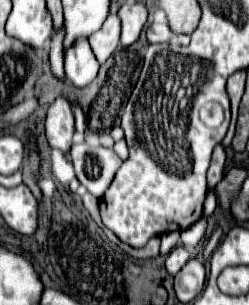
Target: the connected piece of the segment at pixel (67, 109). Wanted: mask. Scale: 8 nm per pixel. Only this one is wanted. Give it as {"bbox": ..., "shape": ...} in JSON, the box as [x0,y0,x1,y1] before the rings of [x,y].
{"bbox":[45,97,73,153],"shape":[[[57,97],[55,103],[47,111],[45,119],[45,135],[53,149],[61,149],[67,153],[71,149],[73,137],[73,107],[65,97]]]}

